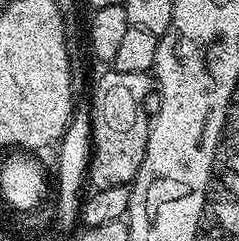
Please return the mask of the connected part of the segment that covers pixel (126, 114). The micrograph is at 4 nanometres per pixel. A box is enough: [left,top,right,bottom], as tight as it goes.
[87,71,155,189]

